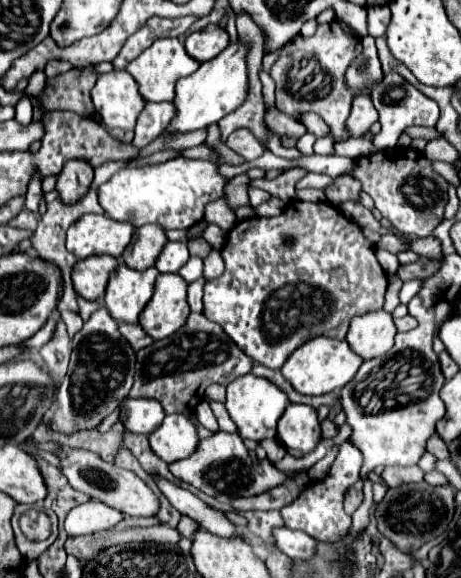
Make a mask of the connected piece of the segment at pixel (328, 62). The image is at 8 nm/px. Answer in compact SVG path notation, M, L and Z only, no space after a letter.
M335 21L319 25L315 35L303 37L297 35L293 41L285 43L277 51L277 61L273 63L269 75L275 81L275 97L277 97L277 109L291 119L297 119L303 113L317 113L329 127L337 141L347 139L347 113L351 109L353 91L345 85L343 73L351 59L361 53L361 41L349 33L345 33Z

